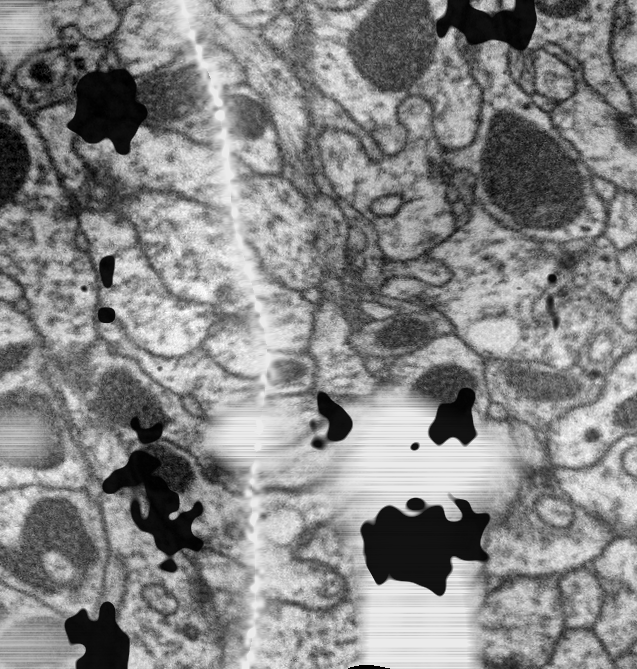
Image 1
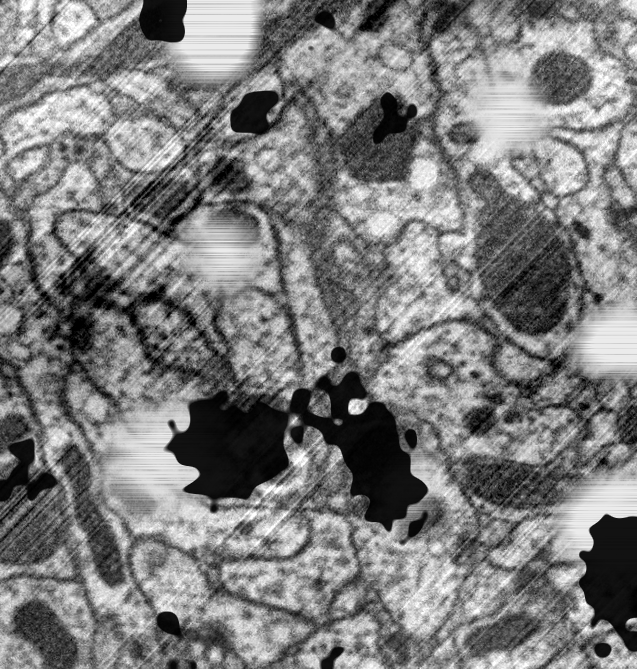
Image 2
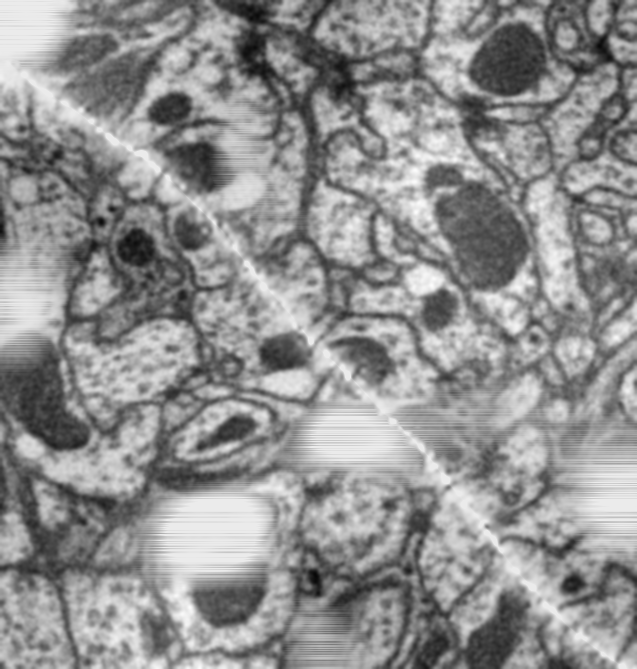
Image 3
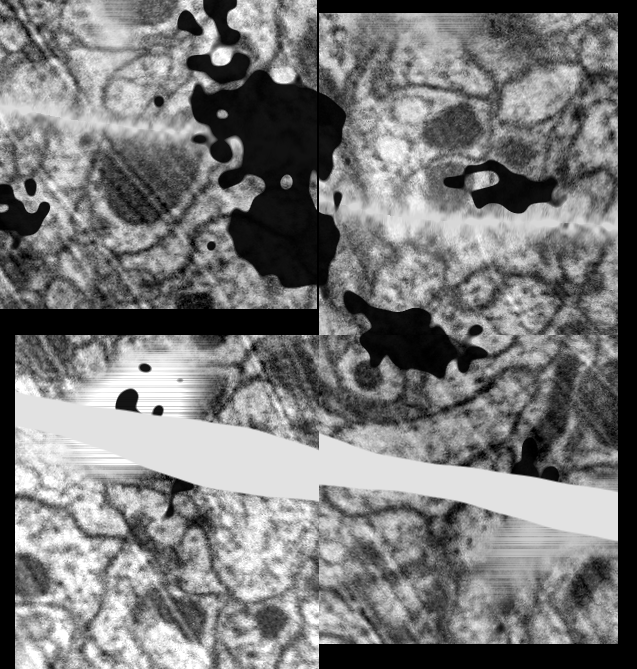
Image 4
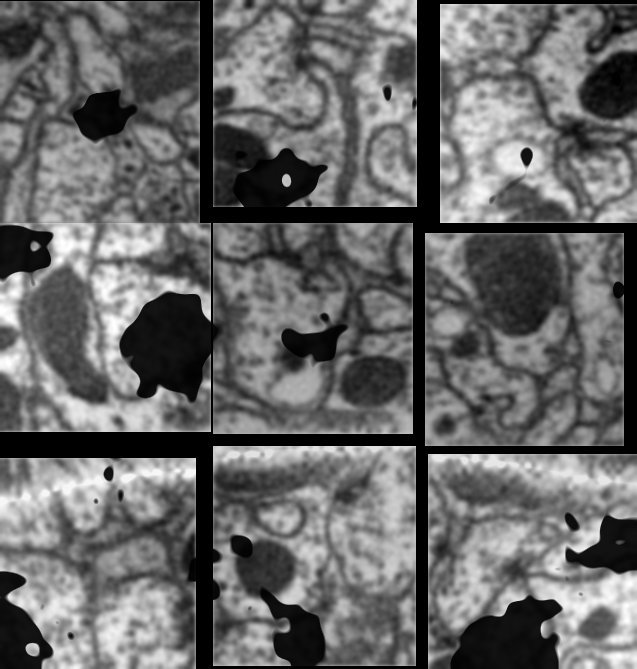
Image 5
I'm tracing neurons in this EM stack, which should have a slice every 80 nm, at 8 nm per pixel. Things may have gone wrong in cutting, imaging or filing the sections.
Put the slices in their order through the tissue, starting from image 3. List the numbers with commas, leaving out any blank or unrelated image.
3, 5, 4, 2, 1

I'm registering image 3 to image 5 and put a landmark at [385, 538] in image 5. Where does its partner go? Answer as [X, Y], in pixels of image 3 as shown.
[368, 525]

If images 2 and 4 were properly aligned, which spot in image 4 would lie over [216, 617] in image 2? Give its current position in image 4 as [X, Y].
[431, 580]

